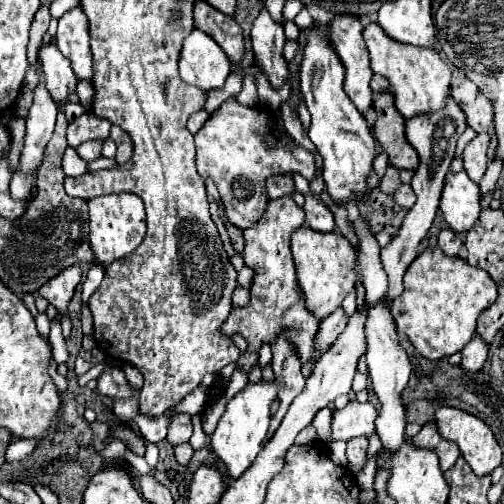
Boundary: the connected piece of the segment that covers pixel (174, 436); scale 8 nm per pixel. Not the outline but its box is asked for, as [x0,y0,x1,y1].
[167,413,193,445]

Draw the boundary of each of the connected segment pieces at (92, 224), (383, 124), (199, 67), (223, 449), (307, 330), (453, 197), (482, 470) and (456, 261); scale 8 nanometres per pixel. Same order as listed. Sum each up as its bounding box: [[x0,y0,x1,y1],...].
[[89,193,145,265],[373,91,419,171],[179,29,231,91],[211,379,283,479],[221,195,319,371],[439,171,481,231],[435,407,501,475],[391,247,499,359]]

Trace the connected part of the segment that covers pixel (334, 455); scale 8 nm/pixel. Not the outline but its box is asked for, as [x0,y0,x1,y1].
[329,441,347,467]

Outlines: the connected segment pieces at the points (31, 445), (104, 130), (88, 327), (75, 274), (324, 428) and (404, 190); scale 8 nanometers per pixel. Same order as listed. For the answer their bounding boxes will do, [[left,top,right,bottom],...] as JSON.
[[5,439,36,462],[67,113,111,147],[81,303,93,335],[39,265,83,313],[311,407,331,439],[393,185,415,209]]

